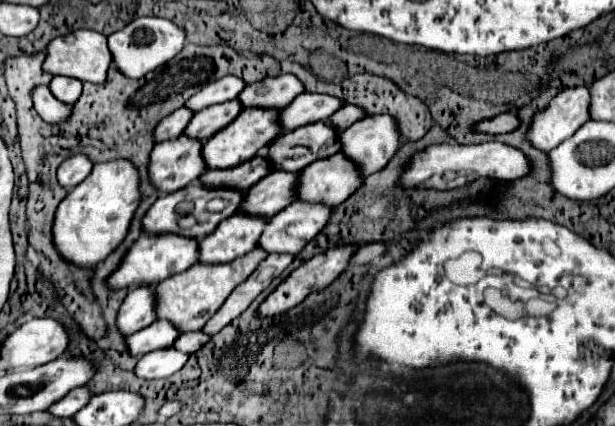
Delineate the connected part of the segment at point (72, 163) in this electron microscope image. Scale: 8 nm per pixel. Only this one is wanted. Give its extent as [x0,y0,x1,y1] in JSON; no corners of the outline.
[57,155,93,191]

